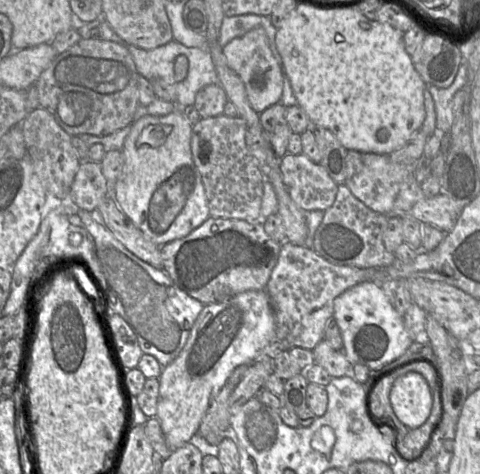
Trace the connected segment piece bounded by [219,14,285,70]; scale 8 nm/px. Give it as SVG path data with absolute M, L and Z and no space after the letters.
M257 14L224 16L220 29L219 44L221 47L224 47L232 39L243 36L251 29L258 27L265 30L271 52L277 61L280 70L285 69L284 63L278 54L275 43L277 28L272 24L269 16Z

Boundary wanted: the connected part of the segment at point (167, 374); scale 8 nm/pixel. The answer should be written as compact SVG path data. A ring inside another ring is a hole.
M266 290L246 291L227 301L204 306L190 330L184 348L175 360L162 368L158 378L160 386L156 417L170 449L177 449L190 442L233 370L241 364L251 364L262 356L263 349L275 340L275 333L275 317Z

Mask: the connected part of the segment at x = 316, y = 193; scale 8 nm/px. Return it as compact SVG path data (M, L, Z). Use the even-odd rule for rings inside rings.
M287 153L280 159L280 169L289 194L300 209L305 212L326 211L333 205L339 185L320 164L312 162L303 153L298 155Z

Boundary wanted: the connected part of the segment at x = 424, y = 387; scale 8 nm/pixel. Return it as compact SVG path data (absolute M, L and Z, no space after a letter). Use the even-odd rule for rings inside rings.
M418 372L398 377L390 390L390 403L397 418L409 428L420 427L432 409L432 391Z

